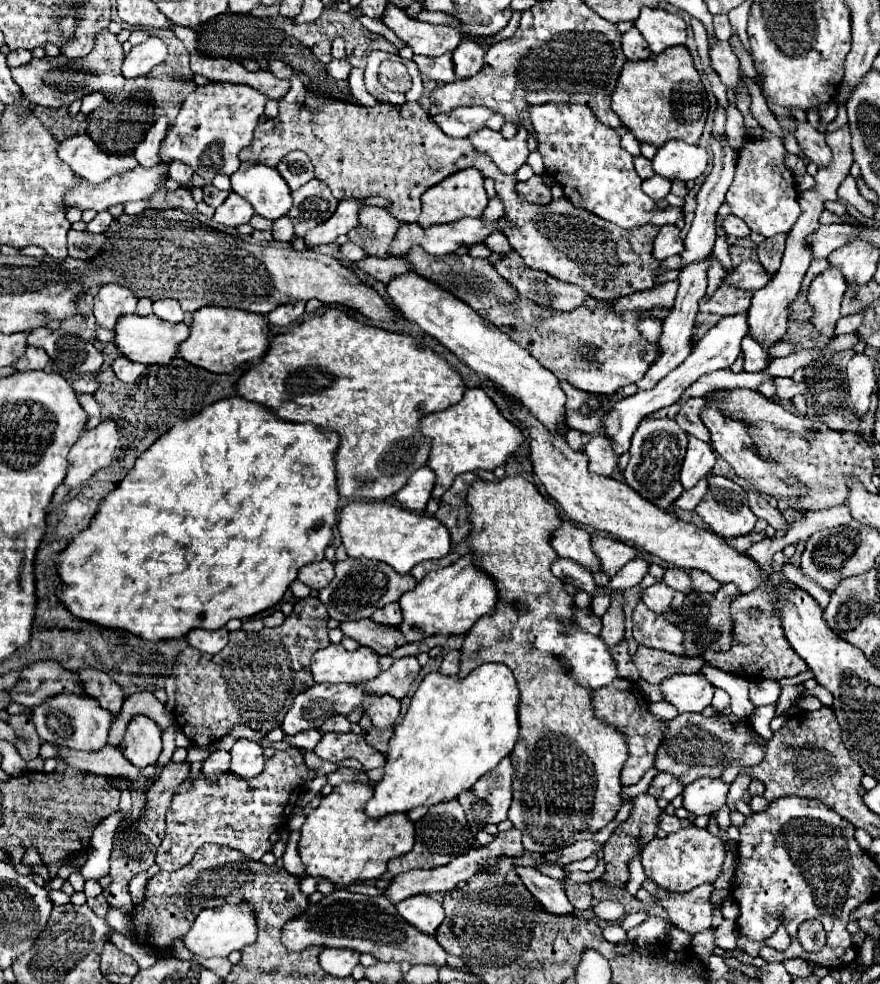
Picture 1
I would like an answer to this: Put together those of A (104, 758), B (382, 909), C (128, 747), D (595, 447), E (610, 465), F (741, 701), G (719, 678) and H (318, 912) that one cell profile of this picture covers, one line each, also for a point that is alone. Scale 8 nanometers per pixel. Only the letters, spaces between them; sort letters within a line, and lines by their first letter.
A
B H
C
D E
F G

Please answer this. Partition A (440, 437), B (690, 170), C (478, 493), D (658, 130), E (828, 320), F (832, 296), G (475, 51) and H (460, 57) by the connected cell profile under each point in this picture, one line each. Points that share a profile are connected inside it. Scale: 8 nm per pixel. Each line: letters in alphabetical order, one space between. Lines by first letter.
A
B
C
D
E F
G H

